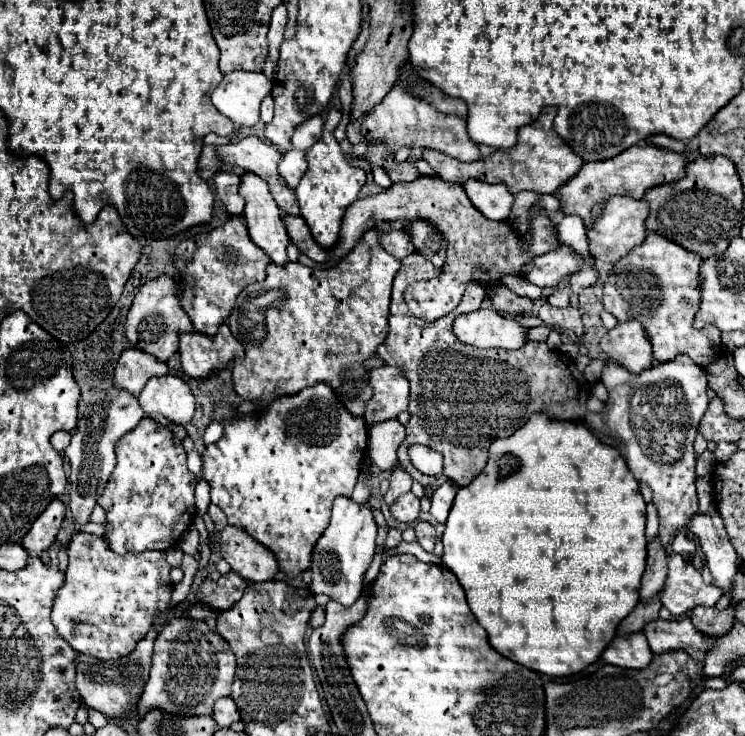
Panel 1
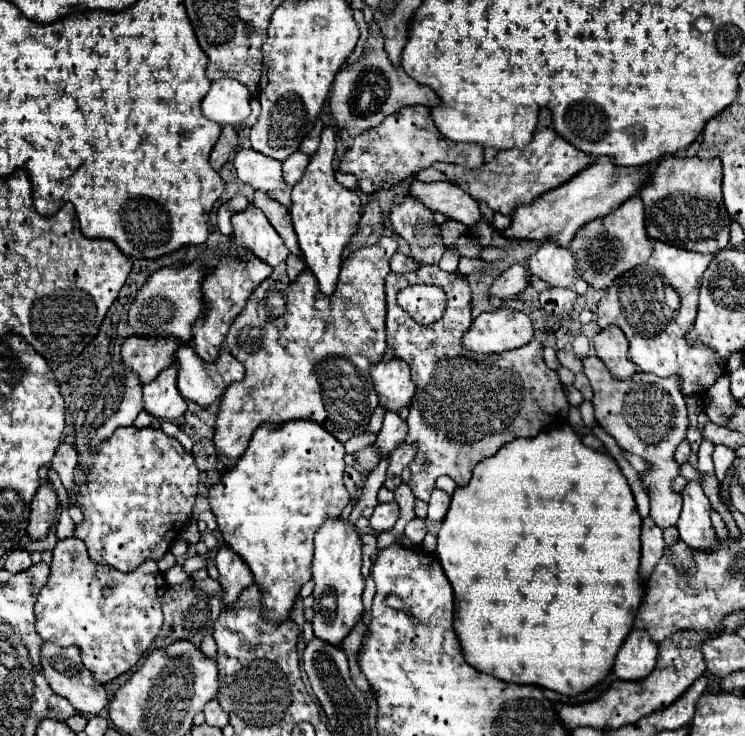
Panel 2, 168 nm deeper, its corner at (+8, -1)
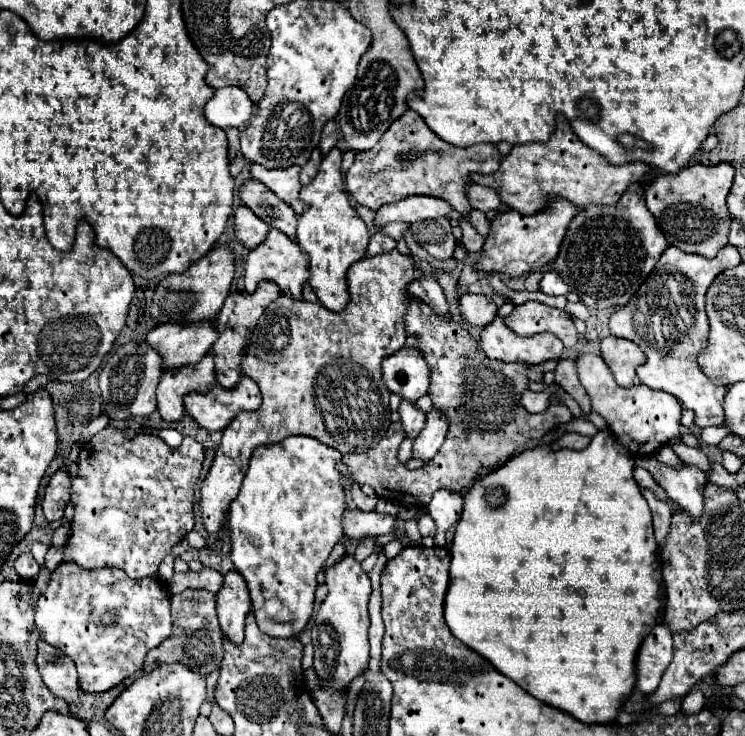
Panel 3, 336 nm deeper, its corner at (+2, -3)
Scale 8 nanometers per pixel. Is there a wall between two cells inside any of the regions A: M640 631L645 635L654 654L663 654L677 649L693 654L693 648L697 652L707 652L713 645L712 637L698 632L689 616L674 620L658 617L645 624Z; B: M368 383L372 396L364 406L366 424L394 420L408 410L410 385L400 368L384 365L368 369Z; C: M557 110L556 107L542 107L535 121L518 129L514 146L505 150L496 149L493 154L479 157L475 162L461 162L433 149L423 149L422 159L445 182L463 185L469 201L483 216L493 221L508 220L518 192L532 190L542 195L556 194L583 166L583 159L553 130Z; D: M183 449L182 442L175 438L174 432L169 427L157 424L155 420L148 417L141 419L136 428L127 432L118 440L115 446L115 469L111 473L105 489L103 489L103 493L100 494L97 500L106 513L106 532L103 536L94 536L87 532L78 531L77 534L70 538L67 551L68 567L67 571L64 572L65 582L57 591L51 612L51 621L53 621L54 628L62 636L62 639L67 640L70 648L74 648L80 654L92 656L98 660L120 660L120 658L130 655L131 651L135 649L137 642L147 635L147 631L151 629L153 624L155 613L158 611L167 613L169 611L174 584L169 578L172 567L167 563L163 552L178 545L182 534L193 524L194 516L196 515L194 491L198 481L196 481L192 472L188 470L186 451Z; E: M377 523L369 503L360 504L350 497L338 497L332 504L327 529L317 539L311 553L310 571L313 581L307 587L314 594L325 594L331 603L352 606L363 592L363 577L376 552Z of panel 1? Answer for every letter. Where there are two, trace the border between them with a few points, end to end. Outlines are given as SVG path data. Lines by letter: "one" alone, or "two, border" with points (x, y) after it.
A: one
B: one
C: two, border (462, 184), (468, 179), (479, 179), (493, 184), (502, 182), (515, 194)
D: two, border (104, 535), (110, 548), (119, 554), (149, 549), (162, 552)
E: one

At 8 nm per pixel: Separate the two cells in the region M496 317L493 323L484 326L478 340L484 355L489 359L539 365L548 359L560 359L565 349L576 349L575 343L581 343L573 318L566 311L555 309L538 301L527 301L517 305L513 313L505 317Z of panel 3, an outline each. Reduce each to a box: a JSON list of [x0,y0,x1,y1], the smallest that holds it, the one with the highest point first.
[[504,301,581,349],[478,317,566,365]]

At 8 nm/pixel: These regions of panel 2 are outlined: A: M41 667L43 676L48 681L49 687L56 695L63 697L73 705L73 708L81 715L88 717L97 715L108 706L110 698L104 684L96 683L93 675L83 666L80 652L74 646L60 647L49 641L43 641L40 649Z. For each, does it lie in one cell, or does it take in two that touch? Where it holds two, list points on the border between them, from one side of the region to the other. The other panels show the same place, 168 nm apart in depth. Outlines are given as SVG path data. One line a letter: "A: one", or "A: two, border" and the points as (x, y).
A: one

